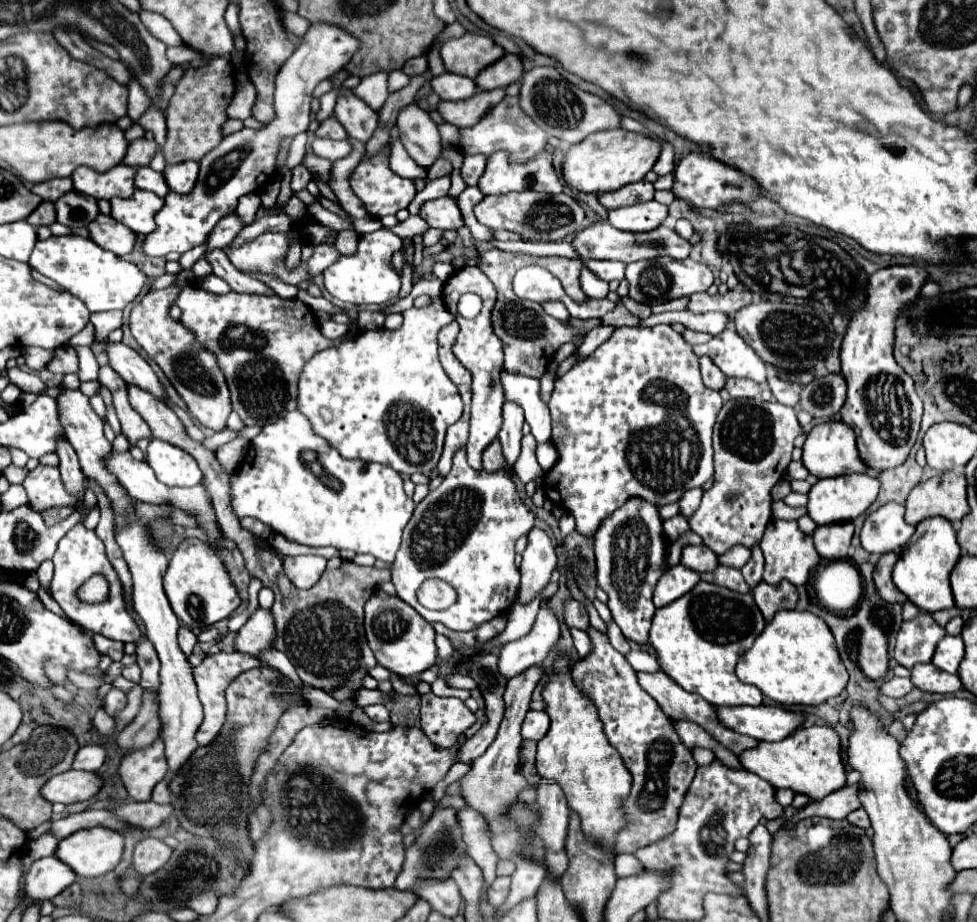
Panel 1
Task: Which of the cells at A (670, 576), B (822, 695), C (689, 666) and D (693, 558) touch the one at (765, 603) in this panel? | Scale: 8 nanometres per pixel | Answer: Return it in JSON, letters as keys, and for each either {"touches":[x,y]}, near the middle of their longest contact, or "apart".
{"A":"apart","B":{"touches":[777,611]},"C":{"touches":[758,607]},"D":"apart"}

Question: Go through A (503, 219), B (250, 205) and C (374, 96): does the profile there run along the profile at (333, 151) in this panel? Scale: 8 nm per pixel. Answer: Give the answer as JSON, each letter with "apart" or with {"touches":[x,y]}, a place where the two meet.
{"A":"apart","B":"apart","C":"apart"}

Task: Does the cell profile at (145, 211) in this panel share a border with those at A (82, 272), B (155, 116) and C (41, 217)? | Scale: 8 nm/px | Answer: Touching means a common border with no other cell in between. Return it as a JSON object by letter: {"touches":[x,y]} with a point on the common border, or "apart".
{"A":"apart","B":"apart","C":"apart"}

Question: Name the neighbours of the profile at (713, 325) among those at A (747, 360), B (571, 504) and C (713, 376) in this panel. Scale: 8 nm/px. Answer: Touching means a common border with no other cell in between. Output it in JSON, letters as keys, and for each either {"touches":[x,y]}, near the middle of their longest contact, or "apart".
{"A":{"touches":[721,331]},"B":{"touches":[653,325]},"C":"apart"}

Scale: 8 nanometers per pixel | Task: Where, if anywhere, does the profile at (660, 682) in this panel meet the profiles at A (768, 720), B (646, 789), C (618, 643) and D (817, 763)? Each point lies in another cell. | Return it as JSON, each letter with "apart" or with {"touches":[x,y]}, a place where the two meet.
{"A":{"touches":[728,726]},"B":{"touches":[653,697]},"C":"apart","D":{"touches":[748,747]}}

